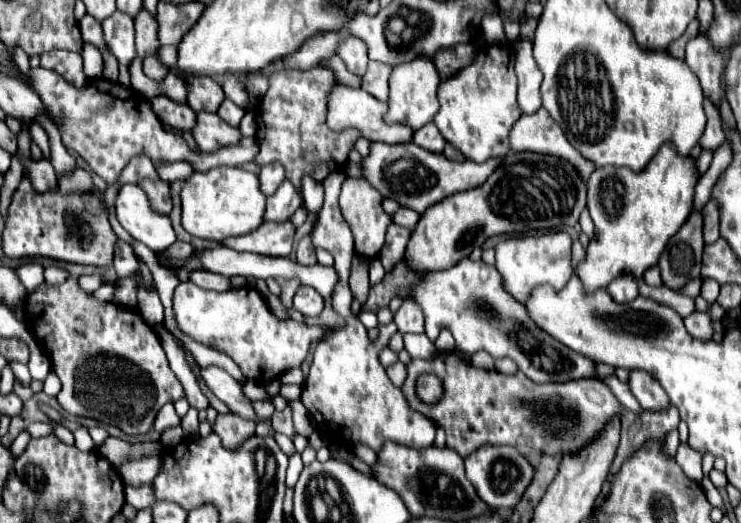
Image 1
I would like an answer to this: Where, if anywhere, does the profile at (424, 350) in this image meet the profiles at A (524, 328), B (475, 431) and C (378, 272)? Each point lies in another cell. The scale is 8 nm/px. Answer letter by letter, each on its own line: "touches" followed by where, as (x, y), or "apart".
A: touches (429, 337)
B: touches (424, 359)
C: apart

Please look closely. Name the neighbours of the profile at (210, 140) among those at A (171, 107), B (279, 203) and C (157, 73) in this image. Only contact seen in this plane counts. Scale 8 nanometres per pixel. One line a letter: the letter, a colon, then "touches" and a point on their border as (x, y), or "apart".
A: touches (195, 123)
B: apart
C: apart

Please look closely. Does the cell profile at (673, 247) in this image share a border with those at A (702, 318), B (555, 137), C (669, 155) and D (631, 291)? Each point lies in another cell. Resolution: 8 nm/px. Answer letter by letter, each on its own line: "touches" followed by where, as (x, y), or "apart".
A: apart
B: apart
C: touches (673, 235)
D: apart

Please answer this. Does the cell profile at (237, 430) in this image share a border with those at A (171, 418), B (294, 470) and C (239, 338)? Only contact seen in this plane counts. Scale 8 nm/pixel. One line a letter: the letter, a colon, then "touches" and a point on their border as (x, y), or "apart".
A: apart
B: apart
C: apart

